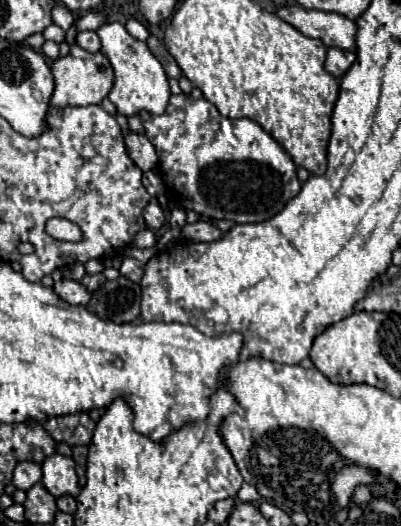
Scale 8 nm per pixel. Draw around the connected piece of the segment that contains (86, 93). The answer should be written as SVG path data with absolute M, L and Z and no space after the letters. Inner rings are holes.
M78 44L70 46L68 56L60 56L50 64L50 72L54 76L54 92L50 106L88 106L88 104L100 104L102 98L108 96L114 84L114 72L108 64L108 58L102 52L90 54L82 50Z

